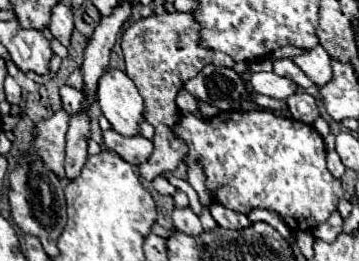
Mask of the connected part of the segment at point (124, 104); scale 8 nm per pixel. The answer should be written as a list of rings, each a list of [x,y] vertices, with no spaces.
[[[109,68],[101,76],[97,84],[97,104],[113,130],[123,136],[137,134],[139,122],[143,120],[143,98],[125,72]]]

